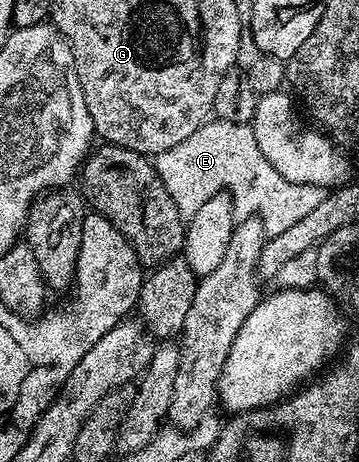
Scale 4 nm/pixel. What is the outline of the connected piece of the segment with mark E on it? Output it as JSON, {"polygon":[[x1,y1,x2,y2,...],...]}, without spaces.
{"polygon":[[206,120,199,129,191,132,191,136,187,136,187,140,156,155,155,165,157,175,163,180,171,200,175,200,182,219,192,218,203,204,207,204,207,200,211,200,211,196,225,191,233,200,234,211,241,216,256,216,269,236,303,220,303,216,307,216,307,212,316,208,326,196,326,191,320,186,300,186,279,176,279,172,271,168,267,156,259,152,253,127,249,124]]}

